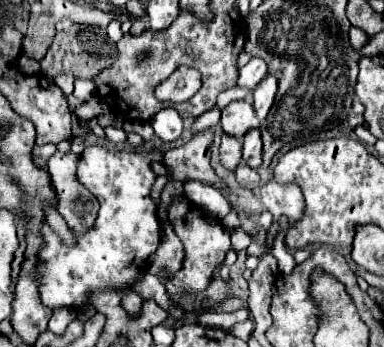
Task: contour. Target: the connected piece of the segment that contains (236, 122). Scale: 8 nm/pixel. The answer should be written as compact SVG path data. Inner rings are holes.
M231 101L221 115L223 131L231 137L243 139L243 135L251 129L259 129L259 119L255 115L255 109L247 101Z

